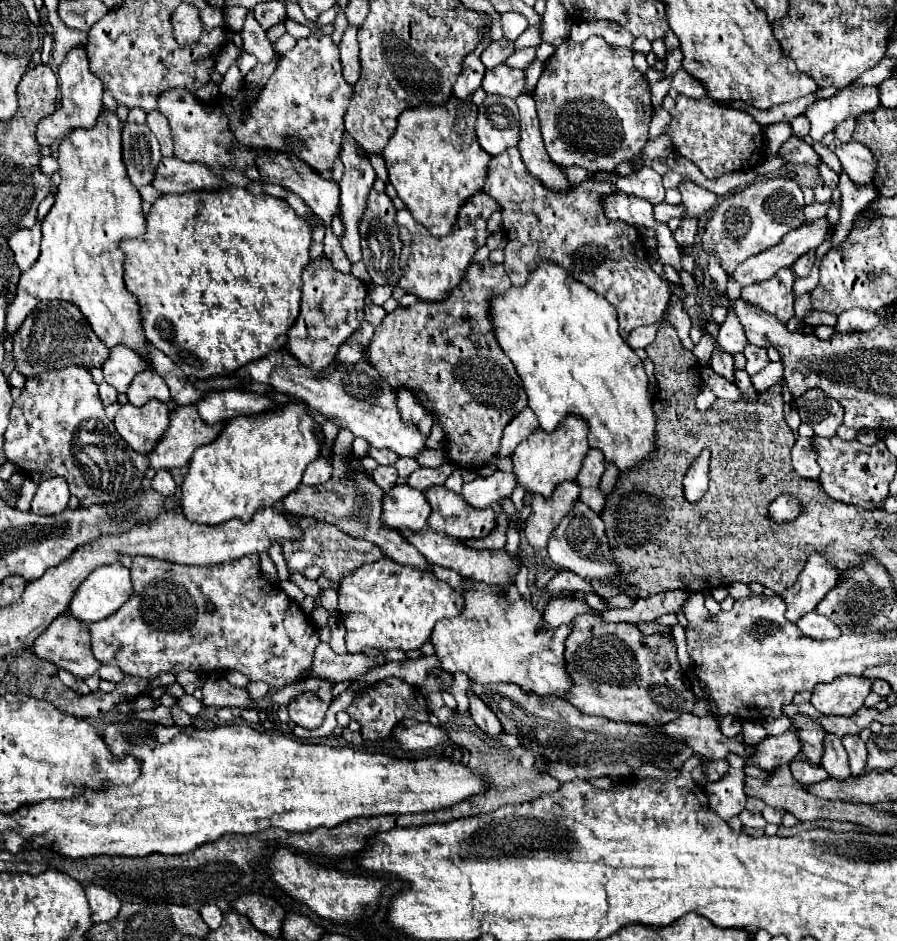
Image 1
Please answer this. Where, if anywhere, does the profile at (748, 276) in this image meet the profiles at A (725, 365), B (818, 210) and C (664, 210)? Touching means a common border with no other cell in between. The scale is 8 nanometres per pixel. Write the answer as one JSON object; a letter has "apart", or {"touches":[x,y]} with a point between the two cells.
{"A":"apart","B":{"touches":[815,219]},"C":"apart"}

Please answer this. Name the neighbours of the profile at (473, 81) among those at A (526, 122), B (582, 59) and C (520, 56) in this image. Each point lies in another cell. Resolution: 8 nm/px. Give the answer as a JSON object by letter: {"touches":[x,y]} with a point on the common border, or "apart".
{"A":"apart","B":"apart","C":"apart"}

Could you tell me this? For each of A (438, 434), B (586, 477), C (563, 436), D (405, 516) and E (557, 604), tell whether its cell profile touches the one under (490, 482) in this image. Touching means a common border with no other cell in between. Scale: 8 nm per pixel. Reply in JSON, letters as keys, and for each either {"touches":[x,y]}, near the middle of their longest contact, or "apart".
{"A":"apart","B":"apart","C":{"touches":[515,477]},"D":"apart","E":"apart"}

